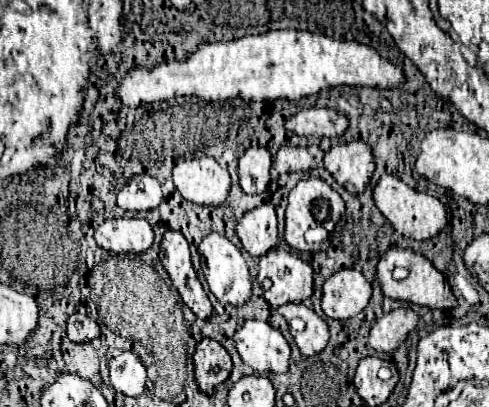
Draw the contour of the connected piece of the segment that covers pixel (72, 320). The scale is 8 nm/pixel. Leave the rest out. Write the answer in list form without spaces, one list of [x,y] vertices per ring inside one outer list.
[[[78,312],[68,318],[68,338],[72,342],[90,342],[92,338],[98,336],[100,336],[100,326],[92,318]]]

